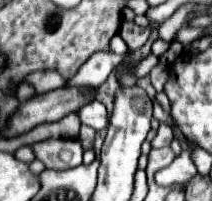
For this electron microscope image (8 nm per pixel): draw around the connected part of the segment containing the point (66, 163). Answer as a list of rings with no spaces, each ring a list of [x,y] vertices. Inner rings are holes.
[[[45,139],[33,143],[31,149],[47,169],[59,169],[59,171],[81,165],[83,157],[83,147],[79,139]]]

